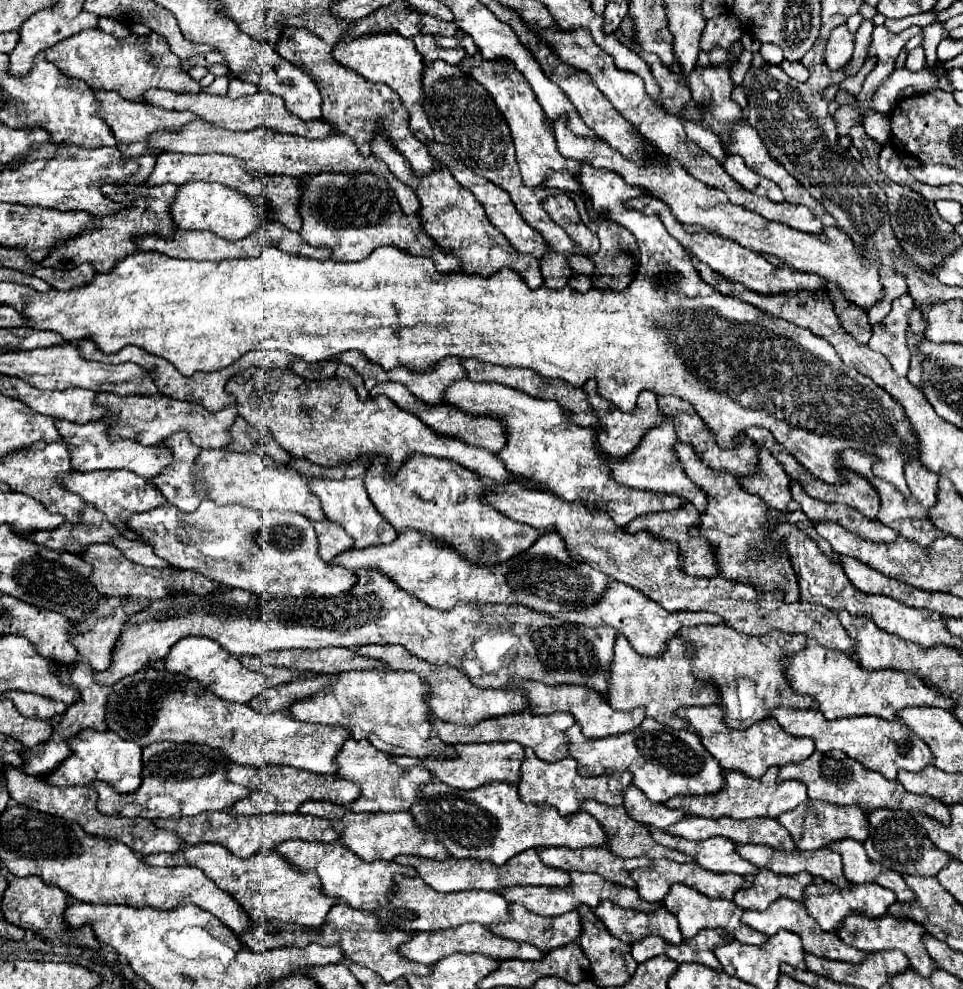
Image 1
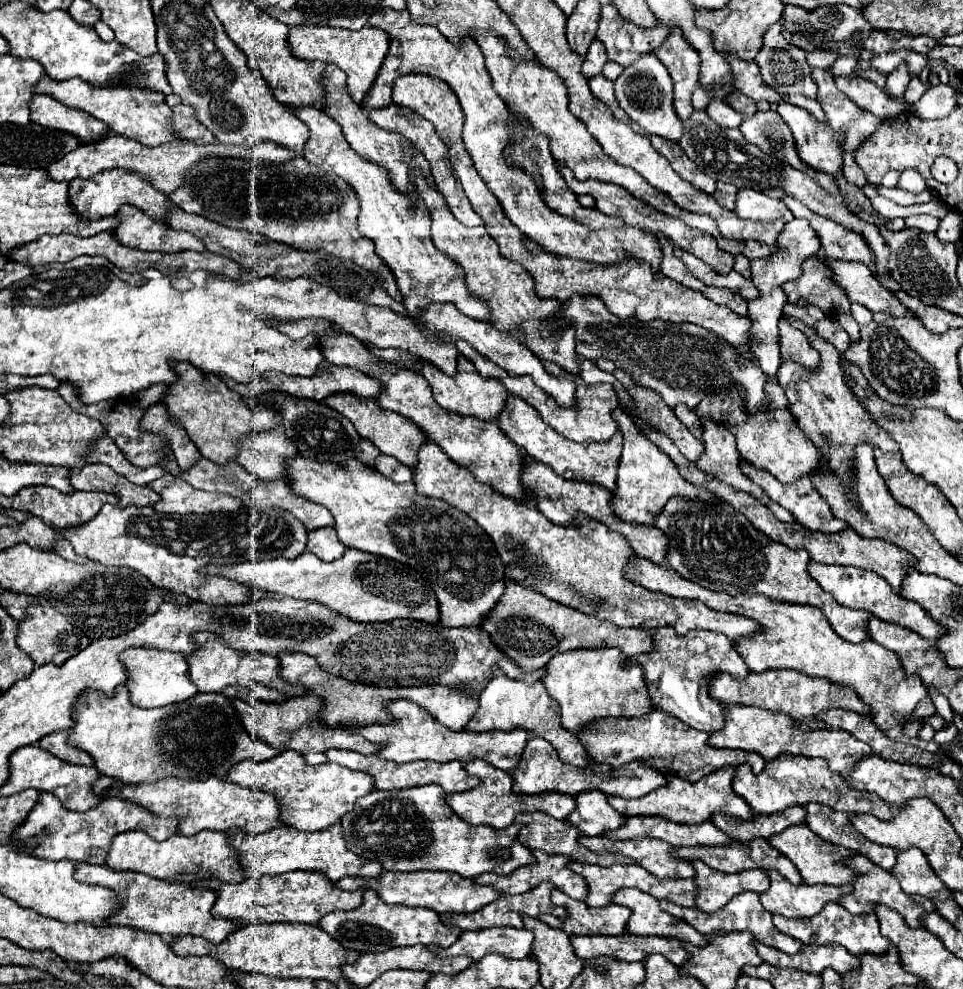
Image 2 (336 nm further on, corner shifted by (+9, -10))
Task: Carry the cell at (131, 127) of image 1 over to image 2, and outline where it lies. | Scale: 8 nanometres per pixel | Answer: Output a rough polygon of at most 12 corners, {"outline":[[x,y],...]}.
{"outline":[[49,95],[31,99],[31,121],[73,133],[85,143],[107,131],[103,121]]}

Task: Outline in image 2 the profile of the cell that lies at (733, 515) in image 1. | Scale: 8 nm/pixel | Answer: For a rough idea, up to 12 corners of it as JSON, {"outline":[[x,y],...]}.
{"outline":[[623,407],[617,489],[623,521],[653,525],[673,495],[715,501],[675,463]]}

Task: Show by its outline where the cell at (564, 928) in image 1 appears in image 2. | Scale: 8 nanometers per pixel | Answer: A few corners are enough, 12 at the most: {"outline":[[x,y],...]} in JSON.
{"outline":[[527,929],[463,931],[447,947],[427,947],[437,957],[489,953],[507,959],[531,955]]}

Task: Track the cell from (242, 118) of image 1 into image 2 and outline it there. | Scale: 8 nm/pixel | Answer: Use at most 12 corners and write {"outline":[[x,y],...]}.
{"outline":[[39,79],[35,91],[147,147],[175,139],[165,95]]}

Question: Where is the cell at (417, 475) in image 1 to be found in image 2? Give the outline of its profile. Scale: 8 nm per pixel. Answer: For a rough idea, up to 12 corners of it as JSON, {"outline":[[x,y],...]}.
{"outline":[[355,457],[287,459],[345,547],[421,573],[443,627],[503,595],[487,533]]}

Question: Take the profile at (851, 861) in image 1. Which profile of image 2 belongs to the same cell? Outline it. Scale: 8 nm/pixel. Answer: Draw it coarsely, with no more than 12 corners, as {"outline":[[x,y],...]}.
{"outline":[[805,823],[769,839],[803,881],[843,885],[857,873],[851,853]]}

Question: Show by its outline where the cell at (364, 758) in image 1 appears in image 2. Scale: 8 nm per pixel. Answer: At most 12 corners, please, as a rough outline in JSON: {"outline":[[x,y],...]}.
{"outline":[[295,751],[225,779],[275,795],[281,825],[327,829],[373,789],[367,773]]}

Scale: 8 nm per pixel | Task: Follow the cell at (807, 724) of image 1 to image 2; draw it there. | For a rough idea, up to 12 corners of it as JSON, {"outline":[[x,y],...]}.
{"outline":[[729,705],[711,747],[765,761],[825,759],[847,777],[871,755],[847,731],[799,731],[787,715]]}

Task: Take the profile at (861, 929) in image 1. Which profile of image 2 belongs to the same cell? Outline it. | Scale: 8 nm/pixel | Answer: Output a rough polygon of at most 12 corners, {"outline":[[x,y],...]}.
{"outline":[[827,903],[807,919],[773,915],[801,943],[835,943],[853,955],[889,947],[873,913]]}

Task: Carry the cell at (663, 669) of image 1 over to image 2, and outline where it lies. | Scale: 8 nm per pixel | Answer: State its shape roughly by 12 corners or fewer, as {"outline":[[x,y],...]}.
{"outline":[[619,649],[555,655],[543,683],[561,725],[651,711]]}

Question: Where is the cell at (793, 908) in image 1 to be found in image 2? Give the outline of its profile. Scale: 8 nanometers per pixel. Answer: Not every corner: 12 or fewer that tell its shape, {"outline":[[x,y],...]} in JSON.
{"outline":[[753,891],[705,913],[659,899],[665,913],[703,935],[749,931],[755,941],[793,955],[801,941],[775,929]]}

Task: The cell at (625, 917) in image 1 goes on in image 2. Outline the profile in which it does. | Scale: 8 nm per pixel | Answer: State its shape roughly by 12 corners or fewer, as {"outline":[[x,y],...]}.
{"outline":[[553,889],[565,919],[539,919],[567,935],[623,935],[631,911],[589,907]]}

